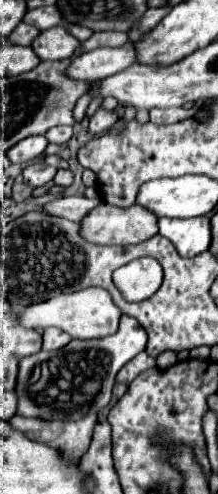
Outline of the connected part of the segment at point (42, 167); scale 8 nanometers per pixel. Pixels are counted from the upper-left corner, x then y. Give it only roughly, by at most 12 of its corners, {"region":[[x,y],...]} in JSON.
{"region":[[35,161],[23,169],[31,187],[49,183],[57,169]]}

